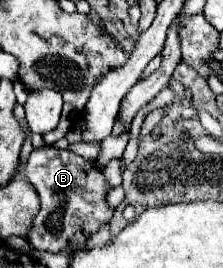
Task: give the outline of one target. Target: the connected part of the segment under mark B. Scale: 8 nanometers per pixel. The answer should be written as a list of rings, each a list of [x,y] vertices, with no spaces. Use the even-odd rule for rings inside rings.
[[[45,146],[35,148],[25,162],[19,162],[19,168],[25,172],[25,178],[33,188],[37,190],[41,198],[41,210],[33,220],[31,234],[27,240],[37,250],[63,250],[67,246],[73,246],[75,250],[85,248],[87,238],[99,230],[101,224],[109,222],[113,216],[113,210],[107,206],[105,196],[107,188],[103,184],[103,174],[99,168],[93,166],[91,160],[85,160],[81,156],[75,156],[71,150]],[[101,178],[101,192],[99,192],[99,180]]]

